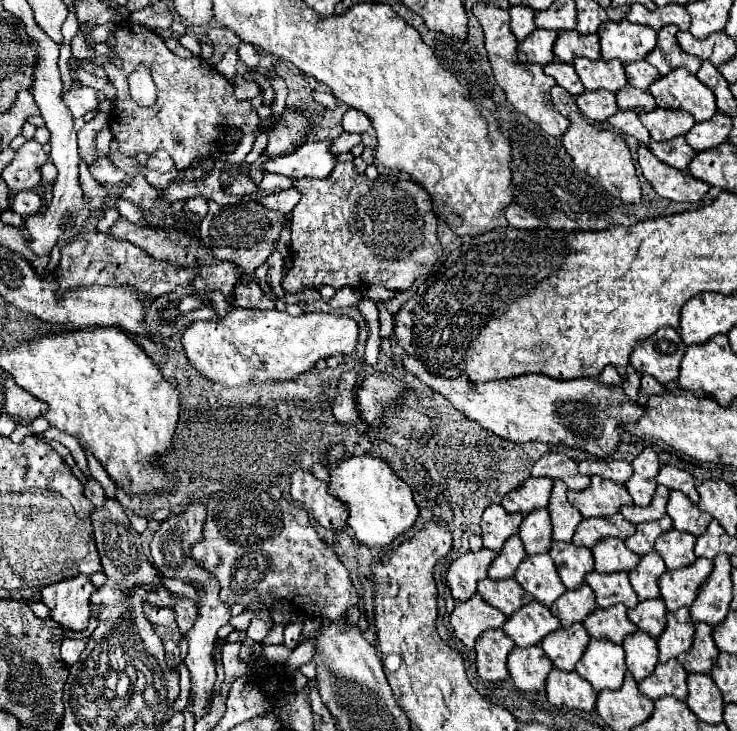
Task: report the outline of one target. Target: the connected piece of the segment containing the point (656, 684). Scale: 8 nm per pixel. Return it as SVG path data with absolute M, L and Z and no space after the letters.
M670 659L668 663L658 663L658 669L654 671L654 675L648 677L646 681L640 681L638 689L646 693L646 697L650 697L652 701L666 697L666 695L686 701L688 697L686 677L688 673L682 667L682 663L678 659Z

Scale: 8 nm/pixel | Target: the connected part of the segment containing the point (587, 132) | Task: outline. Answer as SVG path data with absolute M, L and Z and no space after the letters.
M560 85L552 87L552 103L570 121L568 131L562 135L562 143L566 147L566 151L570 153L572 161L576 163L576 167L580 171L586 171L594 179L598 179L610 195L620 197L626 203L638 203L642 197L640 179L636 175L634 161L632 161L632 155L630 155L630 149L628 149L624 137L618 133L612 133L612 131L596 129L592 123L588 123L576 105L576 99Z

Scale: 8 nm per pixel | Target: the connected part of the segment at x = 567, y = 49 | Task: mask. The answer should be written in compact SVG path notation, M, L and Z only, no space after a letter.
M560 31L554 43L554 55L562 63L572 63L576 57L598 59L600 57L600 41L598 35L580 35L578 31Z

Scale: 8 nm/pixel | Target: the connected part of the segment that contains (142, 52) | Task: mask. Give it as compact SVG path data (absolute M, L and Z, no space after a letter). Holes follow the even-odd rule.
M124 21L118 25L116 33L108 39L118 57L122 57L122 67L104 65L104 71L110 83L116 87L116 103L110 113L110 129L120 145L124 155L136 153L154 153L164 149L176 161L178 169L186 169L194 159L204 157L220 157L222 147L226 145L226 135L240 131L242 135L262 131L268 135L268 145L262 151L262 157L286 157L296 151L296 147L306 139L312 131L310 119L298 109L284 109L284 113L276 119L260 119L254 111L252 101L240 101L234 97L234 83L220 75L206 59L190 57L182 59L174 55L164 41L150 29ZM150 65L152 79L158 87L158 99L152 107L140 107L128 91L126 77L138 67Z

